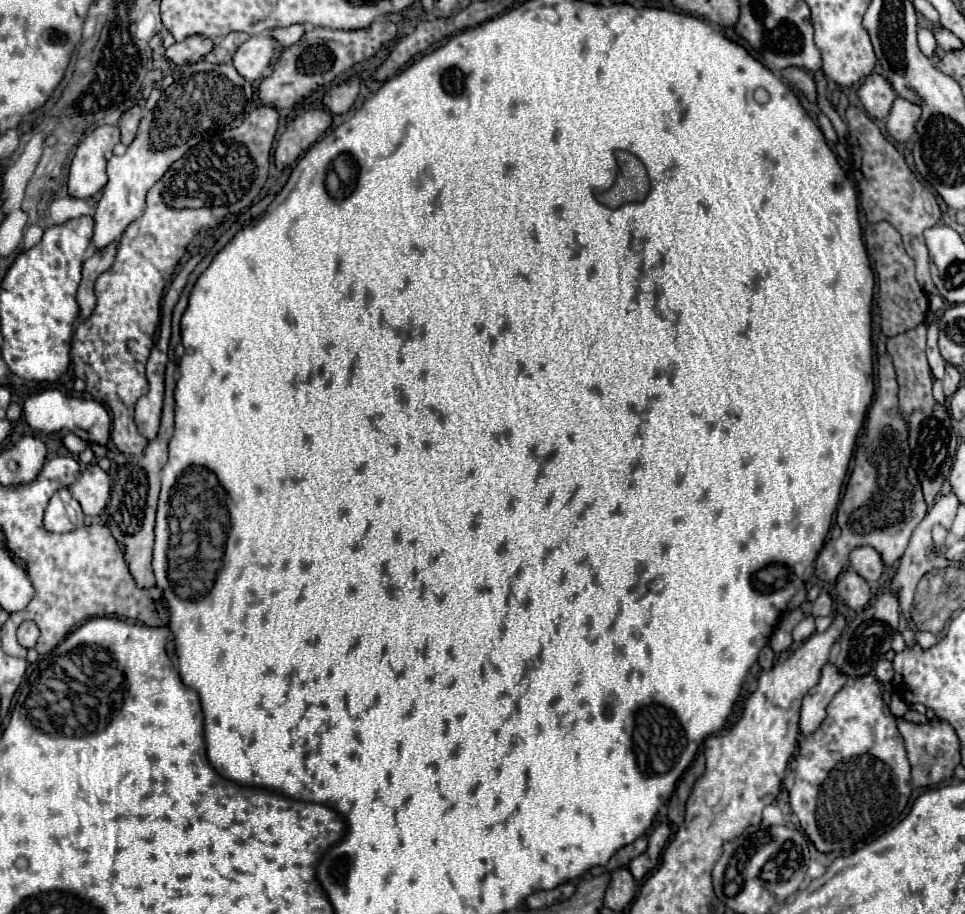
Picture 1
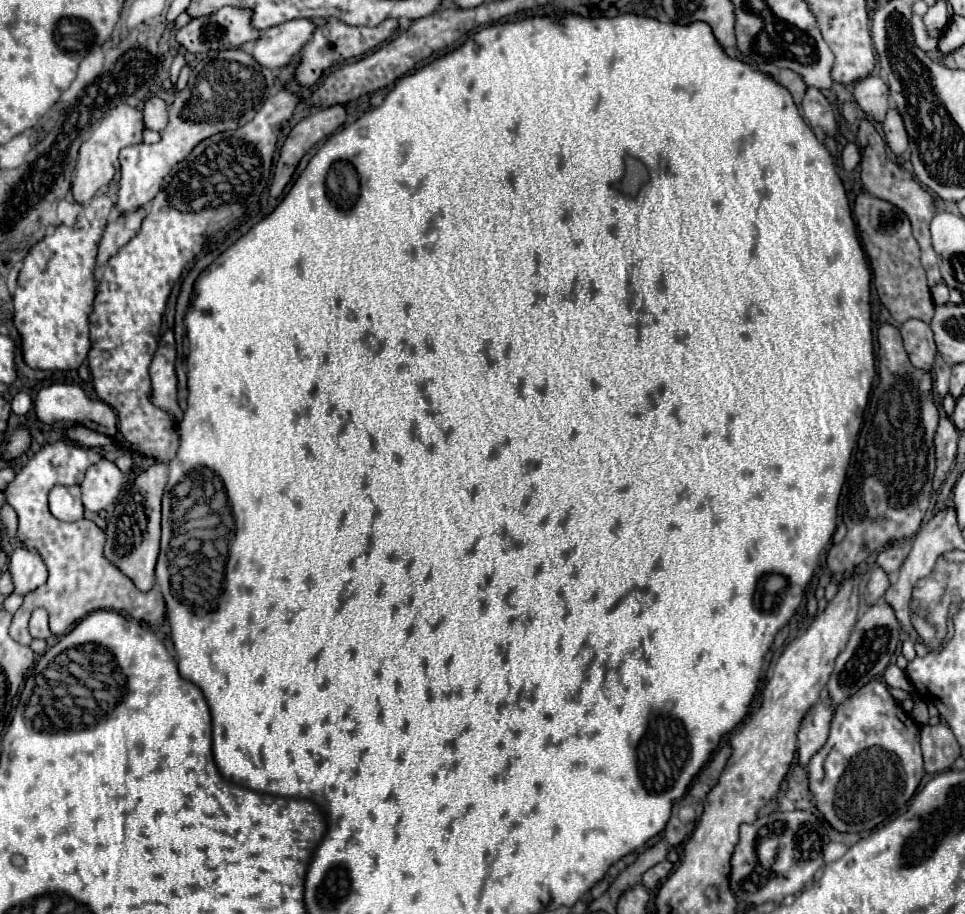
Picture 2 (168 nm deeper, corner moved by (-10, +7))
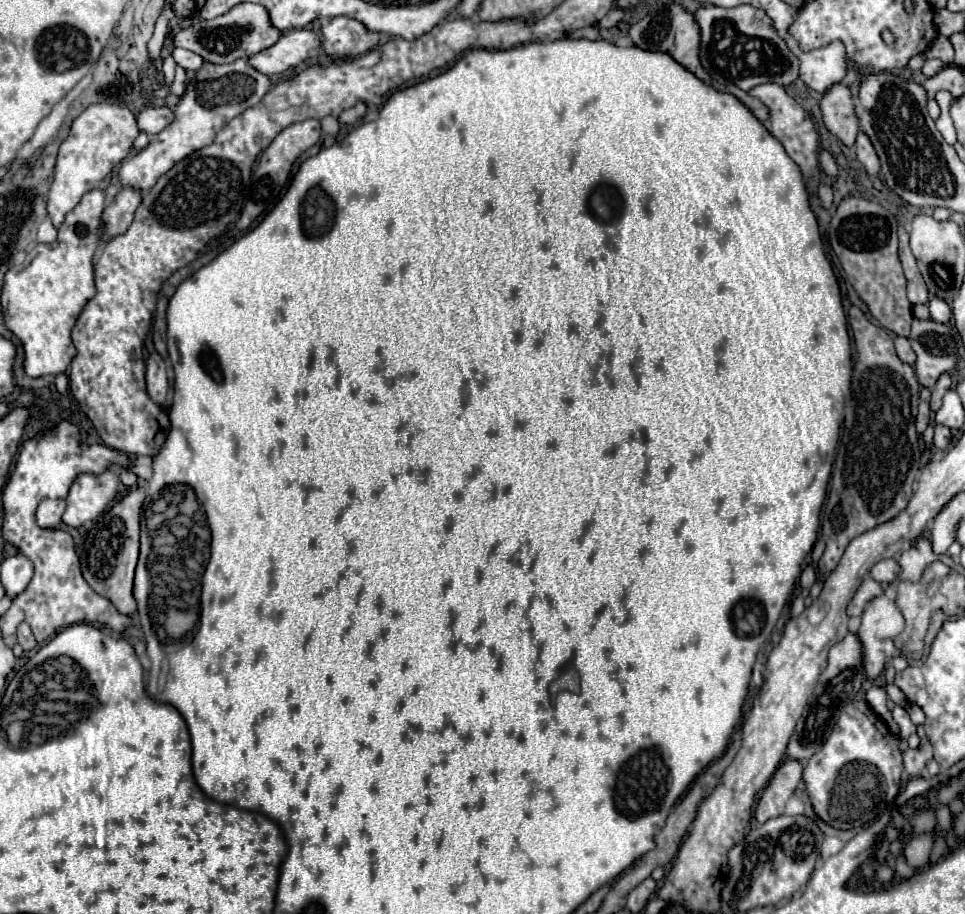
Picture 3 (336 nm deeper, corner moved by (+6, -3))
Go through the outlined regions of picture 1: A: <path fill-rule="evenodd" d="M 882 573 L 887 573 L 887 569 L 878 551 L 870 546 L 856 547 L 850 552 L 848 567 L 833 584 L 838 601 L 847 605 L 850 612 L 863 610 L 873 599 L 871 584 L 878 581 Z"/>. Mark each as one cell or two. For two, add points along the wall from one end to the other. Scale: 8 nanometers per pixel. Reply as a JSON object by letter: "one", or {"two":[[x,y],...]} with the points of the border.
{"A":{"two":[[846,568],[854,570],[870,584]]}}

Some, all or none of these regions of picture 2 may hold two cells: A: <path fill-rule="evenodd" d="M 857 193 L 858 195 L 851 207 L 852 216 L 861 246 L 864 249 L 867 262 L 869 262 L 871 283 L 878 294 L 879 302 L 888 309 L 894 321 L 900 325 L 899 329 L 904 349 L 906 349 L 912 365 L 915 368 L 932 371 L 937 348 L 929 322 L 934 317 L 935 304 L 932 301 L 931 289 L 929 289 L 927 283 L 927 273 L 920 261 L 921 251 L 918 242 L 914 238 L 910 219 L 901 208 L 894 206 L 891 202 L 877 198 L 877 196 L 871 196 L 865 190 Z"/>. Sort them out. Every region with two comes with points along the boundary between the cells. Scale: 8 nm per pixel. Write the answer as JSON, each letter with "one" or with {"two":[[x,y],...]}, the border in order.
{"A":{"two":[[928,323],[921,319],[910,318],[900,325]]}}

